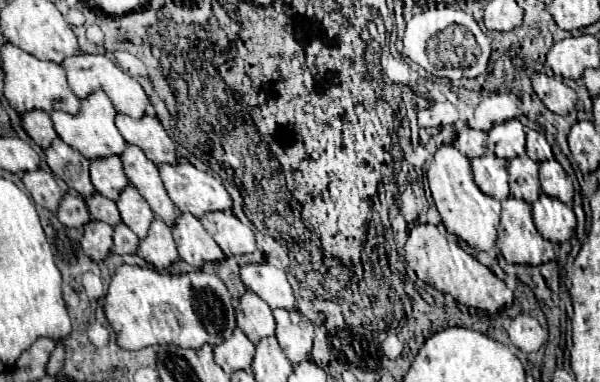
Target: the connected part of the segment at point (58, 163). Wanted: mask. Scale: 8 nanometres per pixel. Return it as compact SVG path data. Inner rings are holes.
M55 138L49 148L43 150L47 156L47 164L55 176L63 178L69 188L75 188L83 198L95 192L89 180L89 160L65 144L61 138Z

